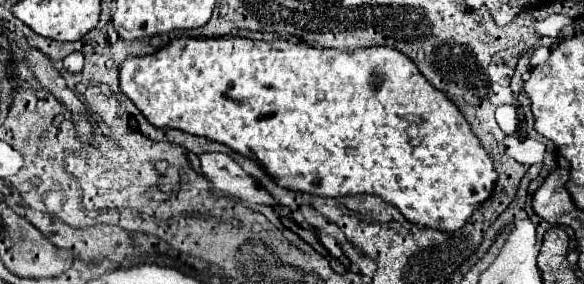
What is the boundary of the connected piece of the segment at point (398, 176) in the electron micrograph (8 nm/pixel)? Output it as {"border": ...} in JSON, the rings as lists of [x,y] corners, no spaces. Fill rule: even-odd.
{"border":[[[182,36],[182,38],[176,38],[172,40],[168,46],[164,46],[162,50],[150,54],[150,56],[140,56],[140,58],[128,58],[120,64],[120,90],[134,102],[134,106],[146,116],[146,120],[152,122],[152,126],[156,128],[176,128],[176,130],[182,130],[182,132],[190,132],[194,136],[204,136],[208,140],[214,140],[214,142],[222,142],[230,148],[234,148],[238,154],[246,156],[246,158],[254,158],[256,162],[260,162],[260,166],[278,182],[278,186],[282,188],[288,188],[288,190],[298,190],[298,192],[308,192],[308,194],[314,194],[314,196],[348,196],[348,194],[374,194],[374,196],[380,196],[382,200],[386,200],[388,204],[396,206],[406,220],[410,220],[412,224],[416,226],[428,226],[428,228],[436,228],[440,232],[454,232],[458,230],[460,226],[464,226],[464,222],[472,216],[472,212],[492,194],[492,188],[496,184],[496,170],[492,166],[492,160],[490,156],[486,154],[486,150],[482,148],[480,140],[472,134],[468,122],[464,120],[464,116],[458,112],[458,108],[440,92],[436,90],[420,72],[418,68],[414,66],[414,62],[404,56],[402,52],[394,50],[394,48],[382,48],[382,46],[374,46],[374,48],[358,48],[358,50],[352,50],[352,52],[340,52],[340,50],[332,50],[332,48],[324,48],[324,50],[318,50],[318,48],[312,48],[312,46],[306,46],[306,44],[290,44],[286,40],[274,40],[274,42],[256,42],[256,40],[248,40],[248,38],[188,38],[188,36]]]}

